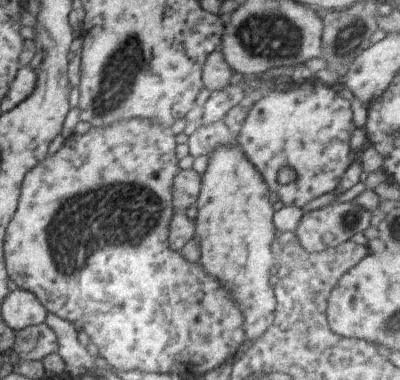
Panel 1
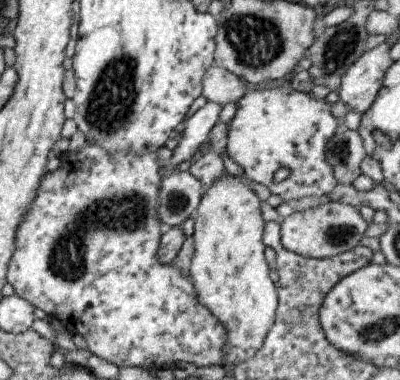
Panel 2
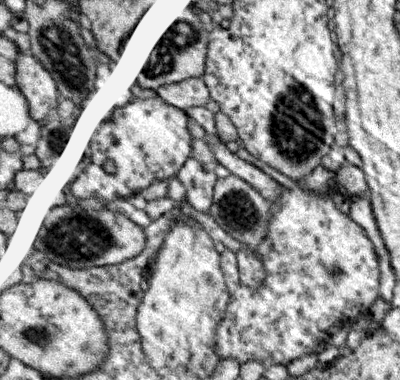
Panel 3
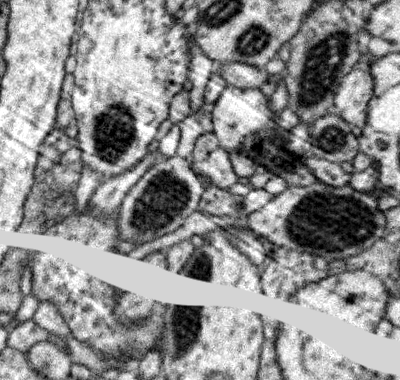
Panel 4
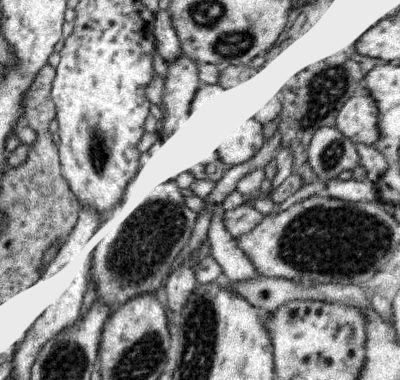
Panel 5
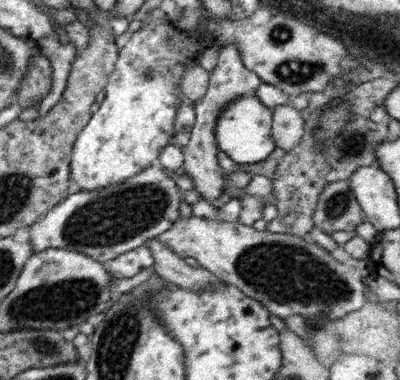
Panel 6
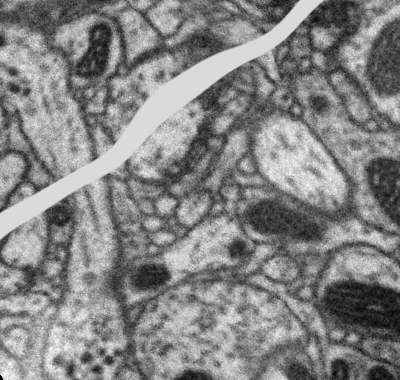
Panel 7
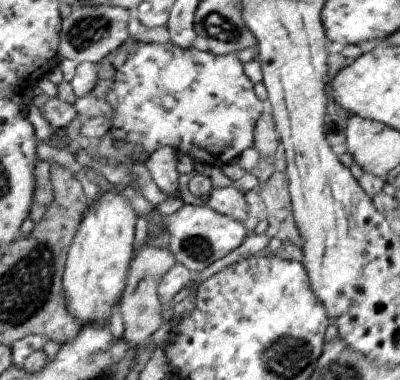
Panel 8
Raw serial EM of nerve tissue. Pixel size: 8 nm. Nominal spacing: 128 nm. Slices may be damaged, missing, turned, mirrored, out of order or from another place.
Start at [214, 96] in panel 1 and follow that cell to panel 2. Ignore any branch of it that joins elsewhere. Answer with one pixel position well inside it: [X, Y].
[197, 129]

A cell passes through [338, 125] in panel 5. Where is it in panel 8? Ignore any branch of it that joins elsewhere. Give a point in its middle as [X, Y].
[375, 148]

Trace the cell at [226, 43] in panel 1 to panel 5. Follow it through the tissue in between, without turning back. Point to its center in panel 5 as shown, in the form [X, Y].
[222, 26]

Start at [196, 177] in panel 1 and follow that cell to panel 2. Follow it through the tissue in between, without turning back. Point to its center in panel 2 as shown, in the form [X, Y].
[180, 193]

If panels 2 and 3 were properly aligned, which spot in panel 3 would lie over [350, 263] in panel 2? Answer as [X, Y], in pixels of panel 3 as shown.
[55, 268]

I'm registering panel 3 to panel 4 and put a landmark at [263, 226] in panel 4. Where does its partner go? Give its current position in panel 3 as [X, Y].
[150, 245]

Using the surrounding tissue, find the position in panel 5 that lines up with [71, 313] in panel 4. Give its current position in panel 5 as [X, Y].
[86, 314]

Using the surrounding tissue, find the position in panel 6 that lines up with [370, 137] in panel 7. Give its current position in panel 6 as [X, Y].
[30, 143]

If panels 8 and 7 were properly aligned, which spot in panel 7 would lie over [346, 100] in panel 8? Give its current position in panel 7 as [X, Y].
[24, 178]

